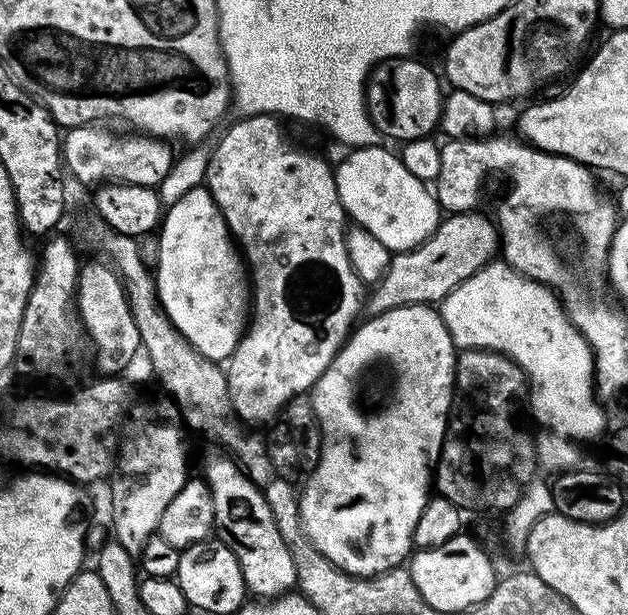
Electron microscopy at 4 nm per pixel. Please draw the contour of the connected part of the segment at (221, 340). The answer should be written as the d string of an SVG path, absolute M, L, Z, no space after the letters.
M204 186L194 188L173 206L163 211L158 227L158 249L154 259L156 296L172 327L194 347L203 358L220 364L232 357L250 318L250 278L212 193Z

